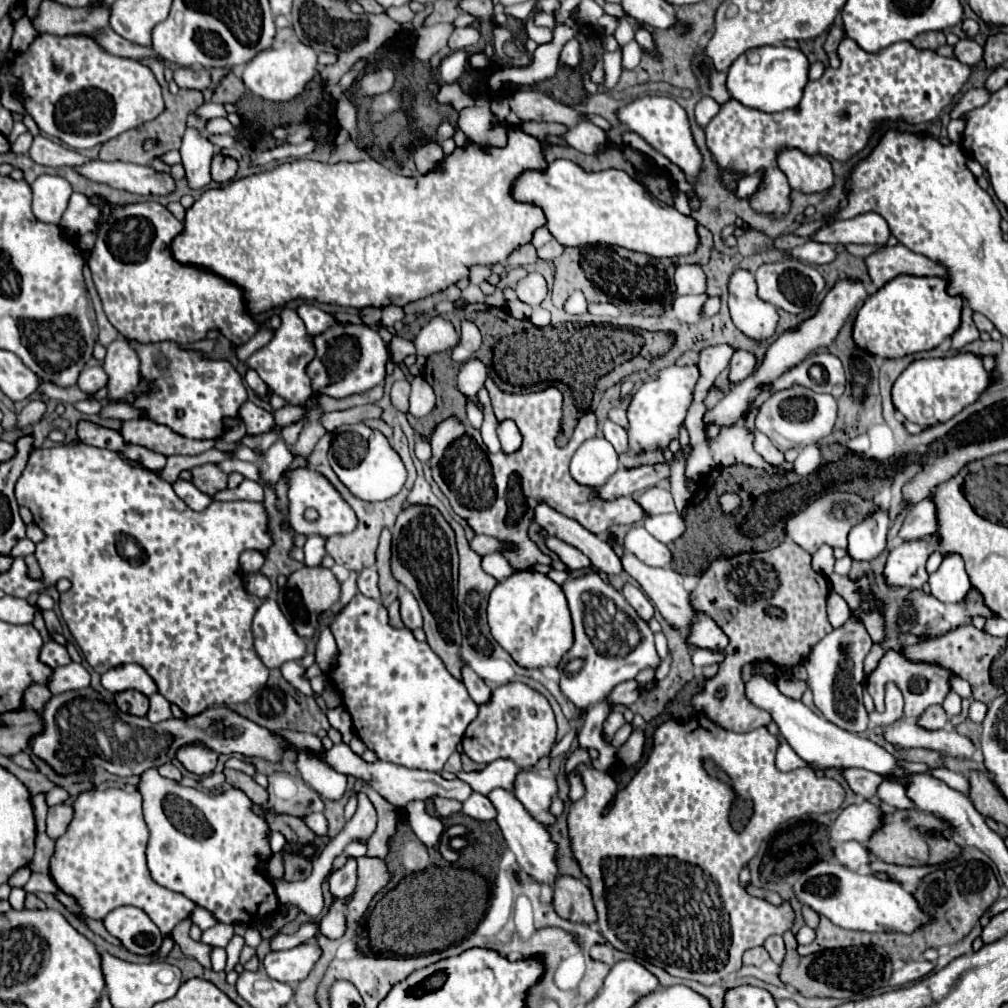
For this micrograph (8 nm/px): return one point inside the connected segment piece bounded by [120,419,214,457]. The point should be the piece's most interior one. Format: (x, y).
(158, 438)

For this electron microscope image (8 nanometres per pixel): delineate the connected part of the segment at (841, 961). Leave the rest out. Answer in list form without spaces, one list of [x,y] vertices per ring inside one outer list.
[[[790,931],[784,933],[786,957],[780,965],[780,981],[792,985],[804,997],[838,997],[838,999],[864,999],[872,997],[888,987],[888,979],[892,975],[892,963],[882,947],[878,951],[874,947],[846,947],[846,949],[828,949],[822,953],[814,953],[808,957],[800,957],[796,953],[796,939]]]

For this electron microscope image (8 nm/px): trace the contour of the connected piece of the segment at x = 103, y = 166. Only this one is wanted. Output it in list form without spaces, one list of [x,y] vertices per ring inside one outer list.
[[[92,159],[74,171],[90,181],[106,183],[114,189],[124,189],[138,195],[166,195],[174,191],[174,179],[170,173],[158,173],[150,165],[126,165],[124,161],[100,161]]]

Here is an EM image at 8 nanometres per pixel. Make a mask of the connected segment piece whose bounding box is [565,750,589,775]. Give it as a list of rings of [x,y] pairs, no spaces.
[[[575,750],[566,761],[565,764],[566,774],[568,775],[578,764],[588,762],[589,755],[587,750],[584,750],[583,753],[579,753],[577,750]]]

